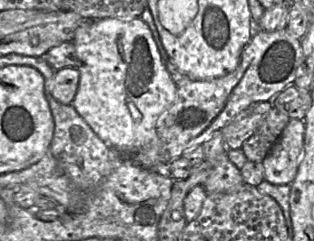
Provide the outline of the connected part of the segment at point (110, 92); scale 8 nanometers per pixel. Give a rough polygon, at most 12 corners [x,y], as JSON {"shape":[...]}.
{"shape":[[141,19],[85,20],[73,107],[109,147],[169,175],[176,84]]}

